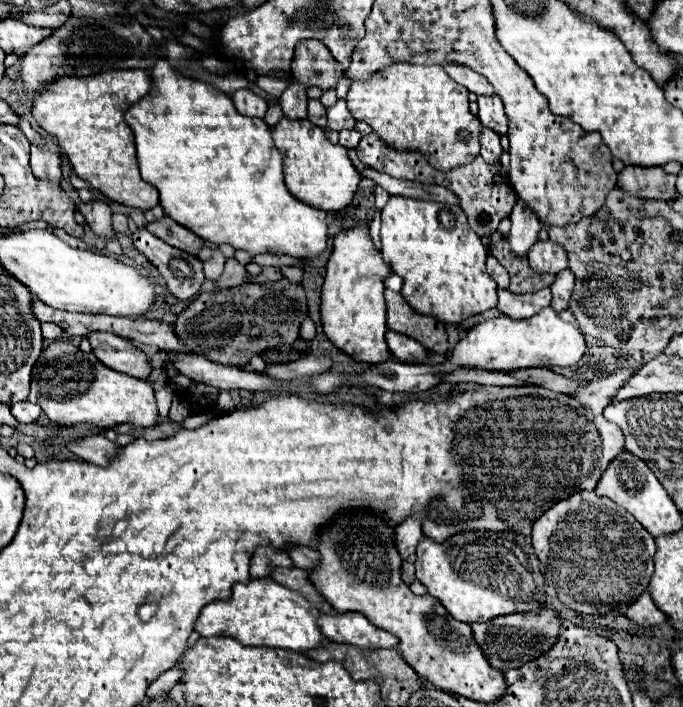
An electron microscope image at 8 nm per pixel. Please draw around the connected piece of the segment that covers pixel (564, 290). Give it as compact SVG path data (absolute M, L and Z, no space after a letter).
M562 270L558 274L558 278L554 280L550 290L552 290L552 304L550 304L550 308L554 308L556 312L568 310L568 302L570 302L572 290L574 290L574 276L572 276L572 272L570 270Z

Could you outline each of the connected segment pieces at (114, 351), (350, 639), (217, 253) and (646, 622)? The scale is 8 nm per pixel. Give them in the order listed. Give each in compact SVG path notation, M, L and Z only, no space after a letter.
M90 332L88 340L100 362L122 374L148 380L152 372L150 360L142 350L134 348L130 340L116 336L112 332Z
M344 612L344 614L320 614L318 628L332 642L346 642L360 648L396 648L398 638L382 628L376 628L366 620L360 612Z
M215 249L212 258L203 263L205 278L216 281L224 270L226 259L219 249Z
M644 592L636 602L632 602L626 608L624 616L630 618L632 622L636 622L638 626L644 626L644 628L658 626L658 624L666 622L666 614L656 608L656 604L652 602L652 598L650 598L648 592Z

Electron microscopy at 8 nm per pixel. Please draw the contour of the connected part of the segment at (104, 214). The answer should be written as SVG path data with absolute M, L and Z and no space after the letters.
M92 202L92 204L80 204L78 210L84 214L86 224L90 230L100 238L112 238L112 212L106 202Z

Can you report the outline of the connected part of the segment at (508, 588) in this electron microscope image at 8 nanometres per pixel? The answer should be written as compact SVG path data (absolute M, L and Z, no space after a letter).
M462 532L448 538L444 544L438 544L430 538L422 538L416 550L416 578L428 588L428 594L440 600L440 604L460 622L488 622L496 616L516 614L516 612L534 612L544 606L544 576L540 572L540 562L530 544L528 536L516 532Z

